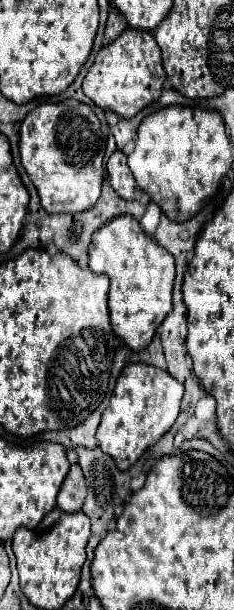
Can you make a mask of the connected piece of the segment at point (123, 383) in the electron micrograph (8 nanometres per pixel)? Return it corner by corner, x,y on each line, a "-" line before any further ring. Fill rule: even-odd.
128,364
116,382
110,406
102,412
102,422
96,432
98,446
116,460
120,470
128,470
176,422
182,396
184,386
166,370
150,364

